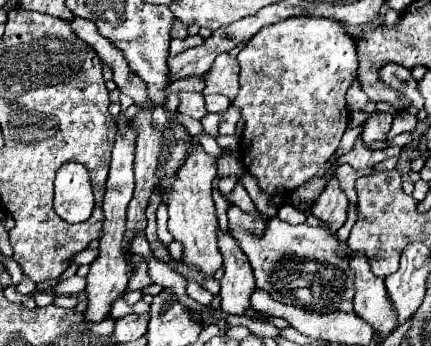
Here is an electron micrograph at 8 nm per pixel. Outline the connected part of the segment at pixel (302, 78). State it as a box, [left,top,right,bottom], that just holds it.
[233,16,359,196]

